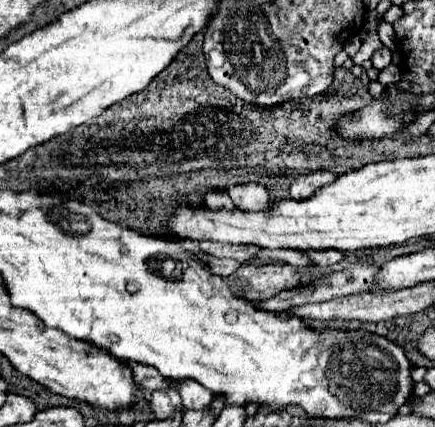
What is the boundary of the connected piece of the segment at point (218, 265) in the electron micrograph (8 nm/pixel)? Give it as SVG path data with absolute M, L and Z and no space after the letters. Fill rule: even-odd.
M200 253L200 257L202 257L202 261L204 261L216 275L220 273L224 279L242 265L240 261L236 263L234 259L218 259L218 257L210 257L210 255L206 255L206 253Z

